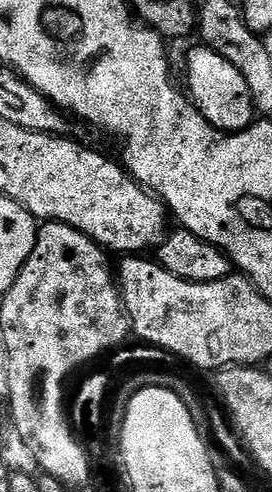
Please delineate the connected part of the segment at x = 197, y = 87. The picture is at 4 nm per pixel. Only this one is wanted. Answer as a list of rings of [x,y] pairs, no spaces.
[[[204,45],[189,55],[189,87],[187,94],[200,115],[207,120],[218,133],[244,131],[255,122],[255,112],[251,101],[251,91],[247,89],[247,81],[243,81],[243,73],[227,61],[218,51],[212,51]]]

